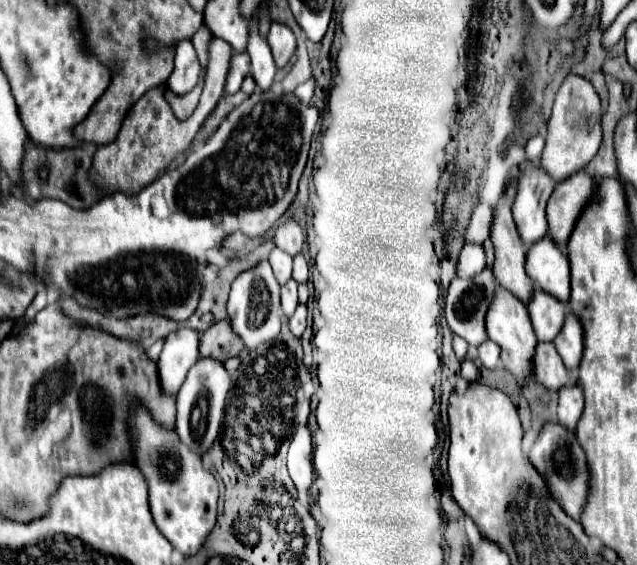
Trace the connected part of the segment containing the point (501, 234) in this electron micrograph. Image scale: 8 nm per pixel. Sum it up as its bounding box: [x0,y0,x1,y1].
[491,183,535,303]

